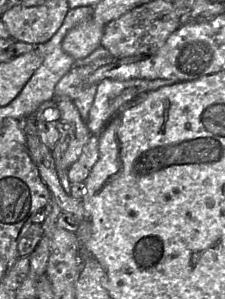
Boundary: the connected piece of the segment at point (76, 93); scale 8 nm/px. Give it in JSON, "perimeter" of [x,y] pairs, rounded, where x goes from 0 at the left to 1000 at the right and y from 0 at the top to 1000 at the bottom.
{"perimeter":[[[458,191],[387,217],[324,221],[253,278],[240,334],[262,324],[311,328],[347,365],[364,401],[387,411],[431,284],[387,284],[382,264],[431,231],[507,201],[516,197],[502,191]]]}

